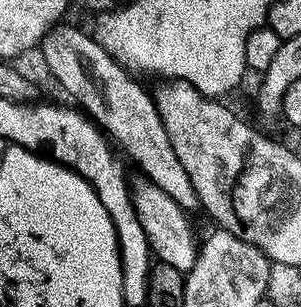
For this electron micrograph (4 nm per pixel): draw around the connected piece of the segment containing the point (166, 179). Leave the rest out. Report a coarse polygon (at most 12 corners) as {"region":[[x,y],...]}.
{"region":[[87,30],[40,44],[51,77],[188,213],[196,189],[153,94]]}

